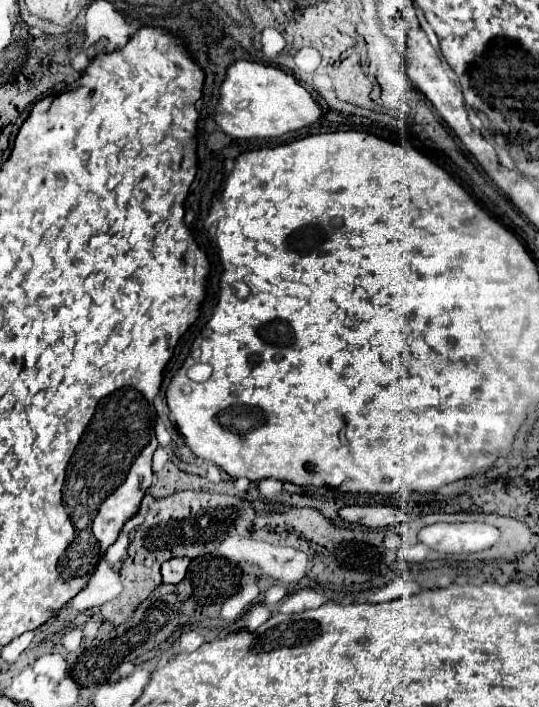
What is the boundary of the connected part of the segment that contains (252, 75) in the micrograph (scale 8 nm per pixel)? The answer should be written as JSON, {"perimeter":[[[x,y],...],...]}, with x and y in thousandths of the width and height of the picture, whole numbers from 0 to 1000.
{"perimeter":[[[447,83],[421,98],[421,109],[410,120],[410,140],[403,149],[399,174],[429,194],[492,197],[570,180],[584,174],[596,160],[599,151],[581,140],[581,134],[525,98],[481,86]]]}

